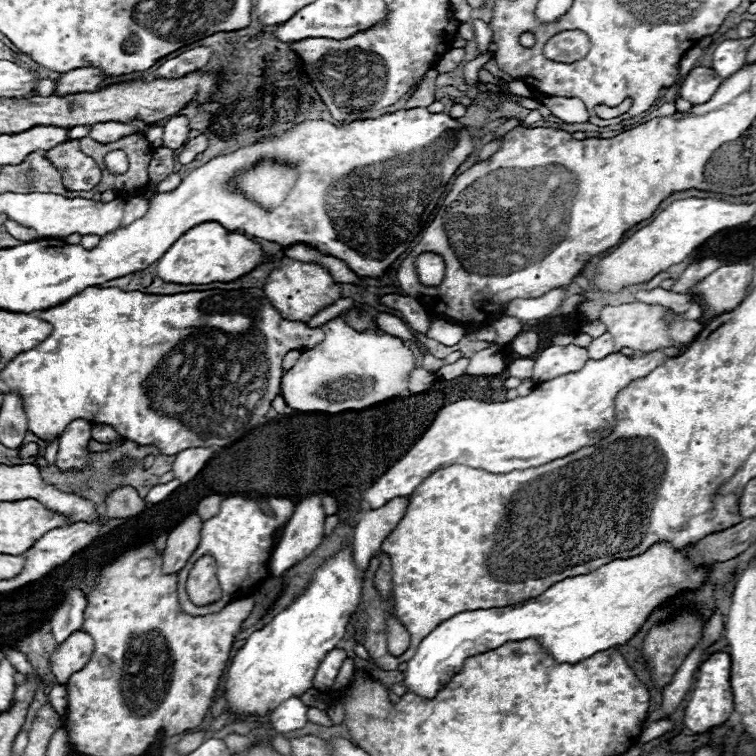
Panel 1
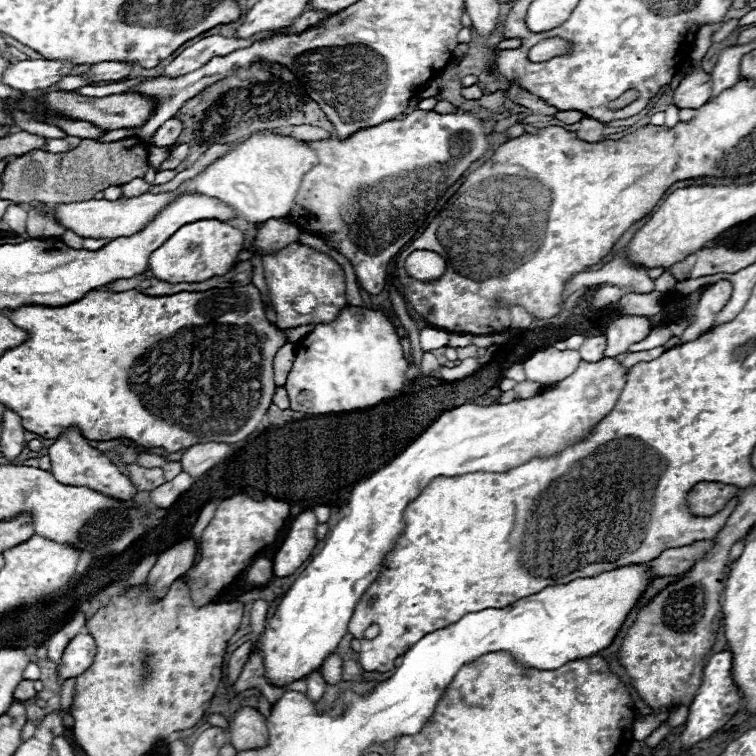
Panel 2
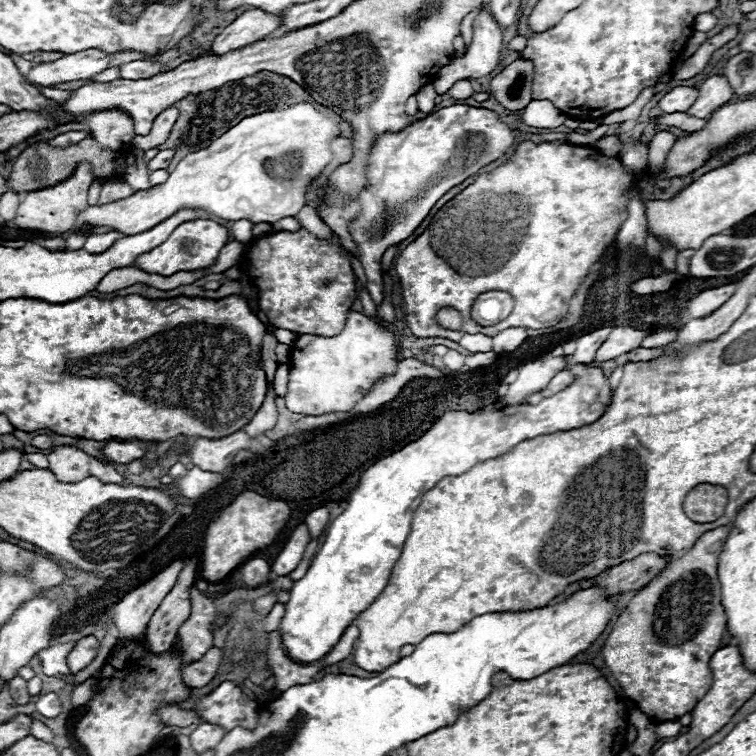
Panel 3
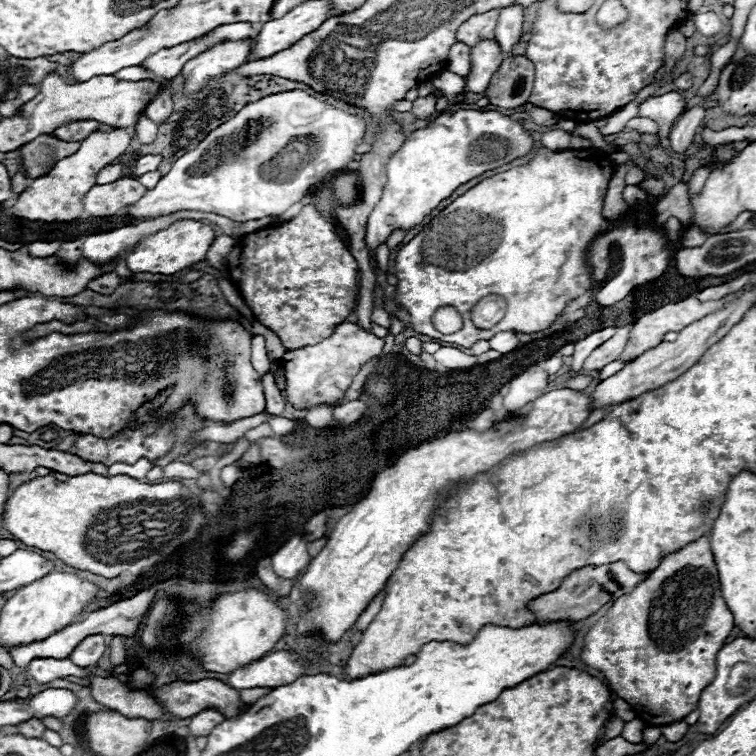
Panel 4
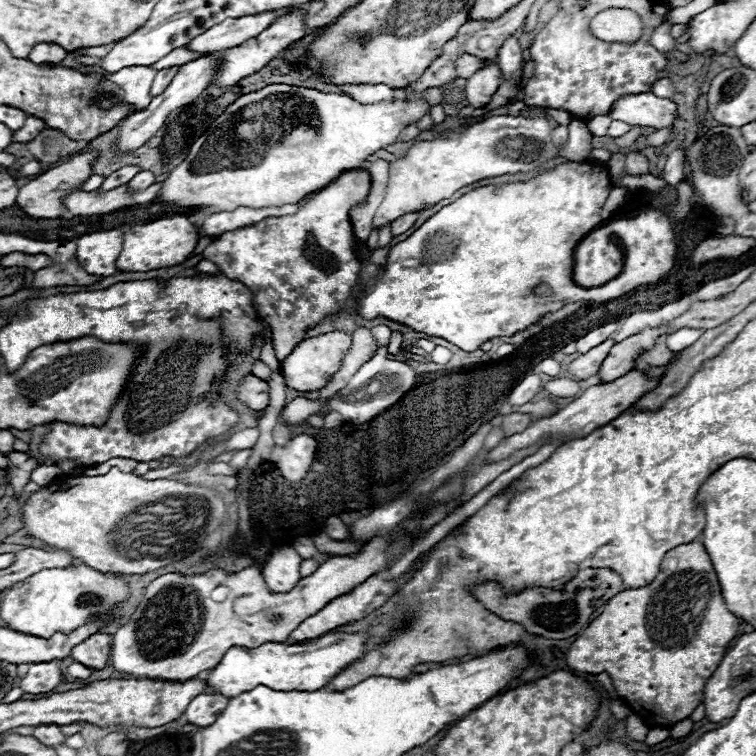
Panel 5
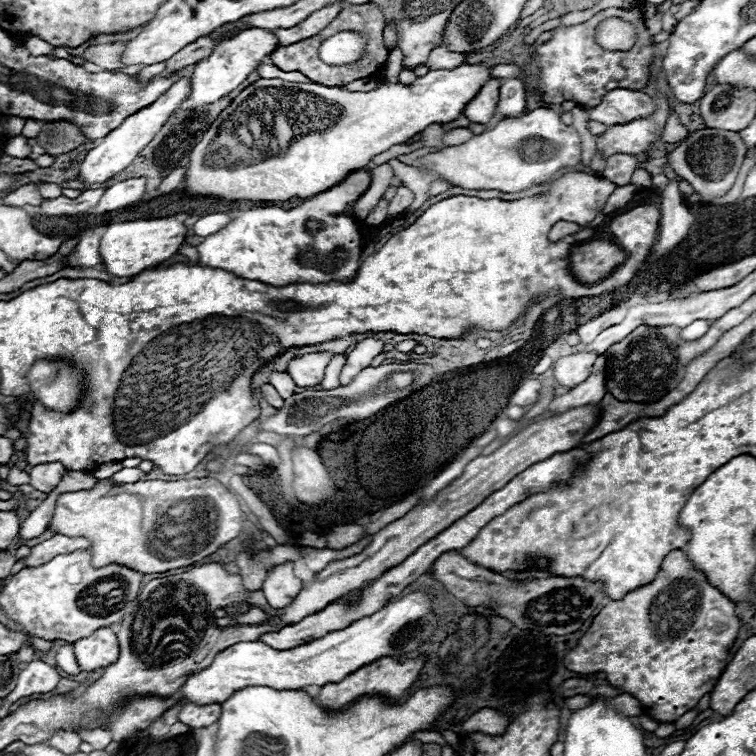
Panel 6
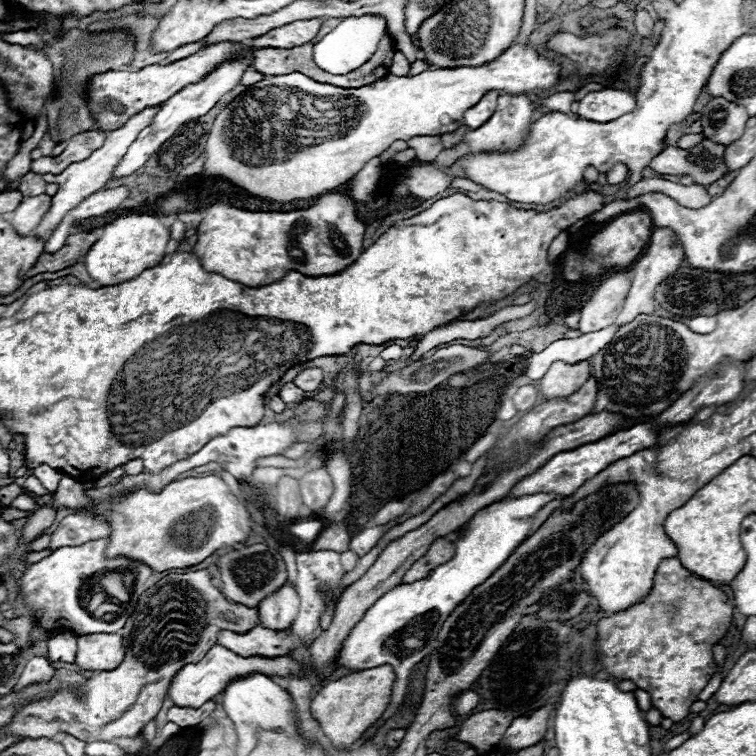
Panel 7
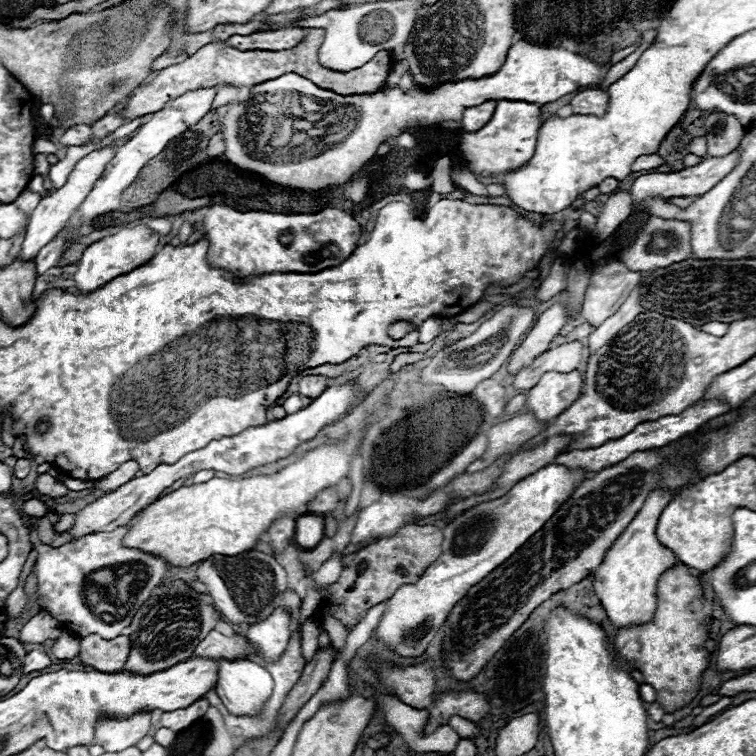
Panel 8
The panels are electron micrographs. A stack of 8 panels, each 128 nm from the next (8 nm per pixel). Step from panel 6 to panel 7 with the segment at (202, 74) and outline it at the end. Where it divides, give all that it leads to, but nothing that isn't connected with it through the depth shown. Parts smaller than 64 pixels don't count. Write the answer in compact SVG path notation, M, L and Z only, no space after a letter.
M246 58L244 62L224 62L224 64L220 64L212 74L208 74L204 80L200 80L200 82L196 82L196 84L188 84L188 86L182 88L178 94L174 94L172 98L168 98L168 100L160 106L160 110L156 112L156 118L152 118L150 126L146 126L146 128L138 134L136 142L128 148L128 154L118 162L118 166L116 166L114 174L112 174L112 180L118 180L118 178L124 178L124 176L134 174L140 166L144 166L144 162L146 162L152 154L158 152L158 148L162 146L162 142L166 142L182 124L192 122L192 120L200 118L200 116L204 116L210 108L214 108L216 102L218 102L226 92L230 92L230 90L238 84L238 80L242 78L242 72L246 72L246 68L248 68L248 62L250 62L250 58Z

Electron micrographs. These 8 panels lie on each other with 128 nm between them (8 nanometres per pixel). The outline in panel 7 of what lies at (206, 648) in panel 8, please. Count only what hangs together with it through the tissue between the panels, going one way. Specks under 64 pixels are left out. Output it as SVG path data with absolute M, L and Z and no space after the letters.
M252 628L246 634L236 634L230 630L220 630L216 634L216 644L228 646L234 654L240 654L242 658L248 658L248 654L264 654L264 658L274 658L290 650L290 646L298 642L298 638L292 638L292 632L274 632L266 628Z

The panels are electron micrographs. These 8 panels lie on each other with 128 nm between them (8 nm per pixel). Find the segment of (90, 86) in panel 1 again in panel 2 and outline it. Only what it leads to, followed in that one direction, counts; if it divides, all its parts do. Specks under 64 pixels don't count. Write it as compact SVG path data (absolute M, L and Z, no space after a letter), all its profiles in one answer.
M100 62L94 68L90 68L86 72L86 76L92 82L102 82L102 80L118 82L118 80L130 78L132 68L134 68L134 64L128 64L128 62Z

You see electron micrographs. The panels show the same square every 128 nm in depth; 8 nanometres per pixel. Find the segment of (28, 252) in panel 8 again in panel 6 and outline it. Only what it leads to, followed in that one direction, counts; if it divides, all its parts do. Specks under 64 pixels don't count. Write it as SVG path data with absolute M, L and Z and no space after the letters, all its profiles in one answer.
M180 78L156 102L152 102L150 106L146 106L146 108L138 110L136 114L128 116L116 130L112 130L108 136L104 136L102 142L86 154L86 158L82 160L82 164L78 168L78 180L82 182L82 188L80 190L82 192L84 190L90 190L96 184L102 184L102 182L110 180L120 170L124 170L138 156L138 152L156 136L156 132L162 128L162 124L168 120L168 116L182 104L182 100L188 96L188 92L190 92L190 80L188 78Z

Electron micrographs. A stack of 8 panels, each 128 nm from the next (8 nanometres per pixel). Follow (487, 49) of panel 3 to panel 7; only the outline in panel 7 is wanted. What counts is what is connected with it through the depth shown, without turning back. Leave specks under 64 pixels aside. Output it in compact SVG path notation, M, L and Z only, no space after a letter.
M492 90L492 92L488 92L476 106L468 108L468 110L464 112L464 124L474 130L476 126L482 126L484 122L488 122L488 118L490 118L490 116L494 114L494 110L496 110L496 98L498 98L498 92Z

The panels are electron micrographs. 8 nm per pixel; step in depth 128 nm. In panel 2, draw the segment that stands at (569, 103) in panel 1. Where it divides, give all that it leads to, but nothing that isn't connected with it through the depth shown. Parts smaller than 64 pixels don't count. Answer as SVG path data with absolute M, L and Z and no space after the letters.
M558 110L556 118L562 120L564 124L576 124L576 122L580 122L584 118L584 114L578 112L578 110Z

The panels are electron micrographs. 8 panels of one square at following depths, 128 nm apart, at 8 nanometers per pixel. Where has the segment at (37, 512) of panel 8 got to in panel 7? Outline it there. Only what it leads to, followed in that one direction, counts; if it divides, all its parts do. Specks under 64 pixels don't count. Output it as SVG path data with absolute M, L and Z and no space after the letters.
M20 494L20 496L12 502L12 506L14 506L14 508L20 508L20 510L36 510L36 508L38 508L36 500L34 500L32 496L28 496L28 494Z

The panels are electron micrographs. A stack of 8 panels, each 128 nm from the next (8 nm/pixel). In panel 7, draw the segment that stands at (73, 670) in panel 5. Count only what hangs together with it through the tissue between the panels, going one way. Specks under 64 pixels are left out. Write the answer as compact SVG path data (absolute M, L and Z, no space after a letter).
M60 632L48 638L48 658L52 662L74 662L76 658L76 634Z

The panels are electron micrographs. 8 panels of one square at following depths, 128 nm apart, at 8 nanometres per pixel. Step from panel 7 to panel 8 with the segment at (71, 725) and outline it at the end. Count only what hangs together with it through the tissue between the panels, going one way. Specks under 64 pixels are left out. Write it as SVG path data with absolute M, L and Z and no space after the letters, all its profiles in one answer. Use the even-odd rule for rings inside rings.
M184 582L154 588L148 602L144 602L144 606L136 612L136 618L132 618L132 650L124 670L150 674L188 660L196 644L214 628L216 620L220 618L222 616L218 614L218 610L206 604L202 596ZM140 712L128 720L100 720L96 726L96 744L106 752L124 752L136 746L150 730L150 712Z

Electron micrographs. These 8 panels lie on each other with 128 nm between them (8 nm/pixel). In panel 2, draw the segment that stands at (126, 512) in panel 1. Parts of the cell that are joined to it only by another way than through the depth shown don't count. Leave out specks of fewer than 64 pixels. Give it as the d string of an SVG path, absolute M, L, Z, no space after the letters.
M70 428L66 430L50 448L48 448L48 456L52 460L52 476L58 482L68 482L68 486L90 486L92 490L98 490L102 494L120 498L120 500L130 500L136 494L134 484L128 480L128 476L124 476L116 464L112 464L102 452L98 452L96 448L88 446L86 438L76 430Z

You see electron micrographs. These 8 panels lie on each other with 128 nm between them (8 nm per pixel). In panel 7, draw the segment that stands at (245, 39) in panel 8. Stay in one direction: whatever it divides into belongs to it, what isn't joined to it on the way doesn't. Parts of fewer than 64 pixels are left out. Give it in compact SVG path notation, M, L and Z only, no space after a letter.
M320 18L298 20L298 22L292 22L288 26L270 30L264 36L252 38L246 44L252 48L294 48L294 46L300 46L304 42L310 42L318 34L320 24L322 24Z

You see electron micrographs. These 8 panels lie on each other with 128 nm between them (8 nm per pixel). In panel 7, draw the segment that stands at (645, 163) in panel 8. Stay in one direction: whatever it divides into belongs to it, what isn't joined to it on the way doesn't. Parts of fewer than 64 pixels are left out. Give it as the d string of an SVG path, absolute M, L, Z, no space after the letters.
M702 140L692 150L682 148L664 148L658 156L650 160L650 168L658 174L690 174L696 184L708 186L722 176L722 156L724 146Z

